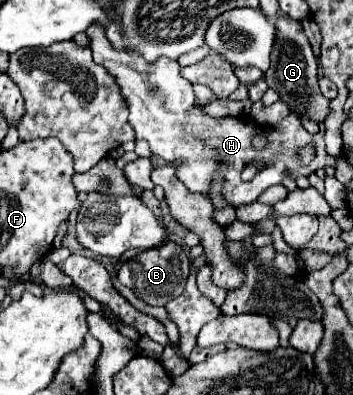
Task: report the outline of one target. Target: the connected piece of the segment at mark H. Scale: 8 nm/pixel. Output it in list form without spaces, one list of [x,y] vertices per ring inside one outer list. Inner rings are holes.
[[[105,25],[89,27],[85,29],[89,37],[89,49],[93,51],[93,61],[101,67],[107,69],[111,77],[115,77],[115,83],[121,89],[121,95],[125,99],[125,105],[129,109],[129,125],[135,131],[135,139],[145,139],[151,147],[151,153],[173,163],[173,161],[183,161],[175,169],[175,177],[185,183],[185,187],[191,193],[201,193],[209,195],[211,193],[211,183],[221,175],[221,197],[231,205],[233,209],[241,205],[249,205],[257,201],[263,189],[271,185],[283,183],[285,177],[297,179],[301,175],[311,175],[321,167],[333,167],[337,165],[337,159],[327,155],[325,151],[325,141],[323,133],[309,133],[301,123],[295,113],[289,113],[283,123],[277,125],[257,125],[251,117],[223,117],[215,119],[209,117],[203,111],[203,105],[197,103],[193,95],[193,85],[179,75],[179,65],[173,59],[159,57],[153,63],[145,61],[139,53],[133,49],[115,49],[107,35],[105,35]],[[265,133],[267,143],[263,151],[257,151],[253,147],[253,137]],[[307,143],[317,145],[317,155],[309,165],[299,165],[295,151]],[[253,159],[275,159],[275,165],[269,165],[259,173],[253,181],[245,183],[241,179],[241,171],[247,165],[247,161]]]

